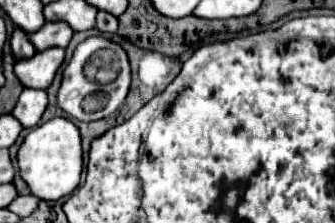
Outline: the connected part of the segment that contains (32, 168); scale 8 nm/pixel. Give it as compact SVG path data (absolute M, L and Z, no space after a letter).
M53 118L41 126L35 126L23 140L19 154L21 178L29 184L31 194L37 194L41 200L59 200L61 196L71 194L81 180L83 170L83 148L81 132L69 118Z

